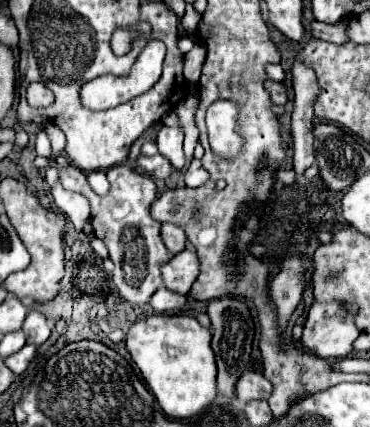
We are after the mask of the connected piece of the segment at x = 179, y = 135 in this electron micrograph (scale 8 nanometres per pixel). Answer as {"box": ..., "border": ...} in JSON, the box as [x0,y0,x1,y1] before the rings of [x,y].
{"box":[156,125,184,169],"border":[[[162,125],[156,135],[156,145],[160,155],[164,155],[176,169],[184,167],[184,151],[182,151],[184,133],[180,127],[166,127]]]}

